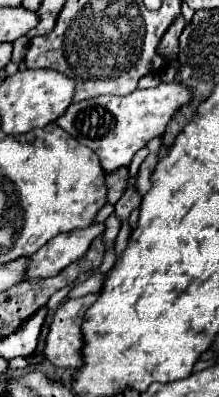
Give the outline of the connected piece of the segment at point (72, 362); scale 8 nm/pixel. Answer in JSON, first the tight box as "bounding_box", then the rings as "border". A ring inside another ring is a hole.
{"bounding_box":[45,293,99,367],"border":[[[99,293],[81,297],[69,305],[61,305],[53,317],[51,331],[47,335],[45,355],[57,367],[81,367],[85,337],[81,325],[85,321],[85,311],[99,299]]]}

